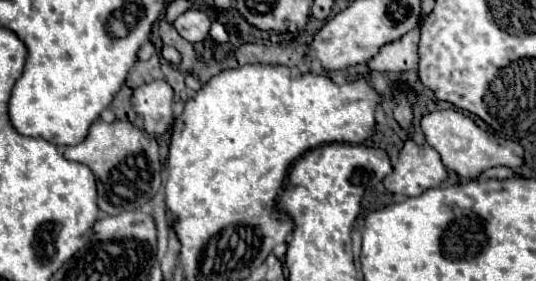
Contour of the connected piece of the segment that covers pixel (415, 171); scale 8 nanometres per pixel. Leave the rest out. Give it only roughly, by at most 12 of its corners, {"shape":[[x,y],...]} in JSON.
{"shape":[[411,126],[387,192],[419,196],[447,170],[431,146],[417,146]]}

